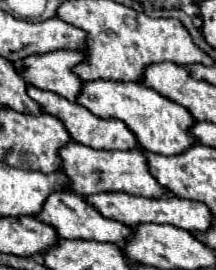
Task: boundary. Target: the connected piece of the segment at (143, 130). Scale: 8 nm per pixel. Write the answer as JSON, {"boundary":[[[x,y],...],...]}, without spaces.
{"boundary":[[[87,81],[83,85],[77,103],[87,107],[91,113],[105,119],[121,119],[139,139],[139,145],[159,155],[179,155],[191,149],[197,139],[189,129],[197,123],[195,117],[179,103],[159,95],[155,89],[143,83],[115,83],[115,81]]]}

